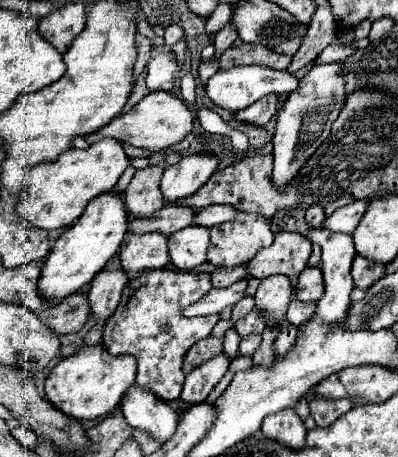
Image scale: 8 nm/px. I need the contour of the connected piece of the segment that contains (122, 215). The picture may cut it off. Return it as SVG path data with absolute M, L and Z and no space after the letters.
M108 191L108 195L96 197L86 207L78 223L72 225L68 231L64 231L56 239L42 267L42 273L38 279L38 293L50 305L62 303L64 297L80 291L84 285L88 285L96 277L100 269L106 267L106 263L118 253L124 237L126 237L126 207L124 207L122 195Z

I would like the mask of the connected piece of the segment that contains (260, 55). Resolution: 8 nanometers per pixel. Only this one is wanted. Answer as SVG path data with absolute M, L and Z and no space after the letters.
M242 43L238 47L230 47L222 57L220 57L220 69L230 69L238 65L264 65L270 69L286 69L290 65L288 55L276 55L264 45L256 43Z

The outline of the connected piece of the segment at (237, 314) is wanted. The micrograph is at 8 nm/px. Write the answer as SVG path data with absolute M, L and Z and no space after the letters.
M244 297L244 299L240 299L240 301L234 305L232 321L238 321L240 317L248 315L248 311L252 311L252 307L254 307L254 297Z

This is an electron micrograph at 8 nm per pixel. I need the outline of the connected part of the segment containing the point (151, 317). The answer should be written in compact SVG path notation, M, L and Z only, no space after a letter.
M168 269L142 273L138 279L128 281L114 315L104 327L102 345L110 355L132 355L136 359L138 385L150 387L164 401L176 401L182 393L182 385L186 379L182 371L182 359L186 351L196 341L206 339L220 319L218 315L188 319L180 315L180 311L202 299L210 289L210 273Z

